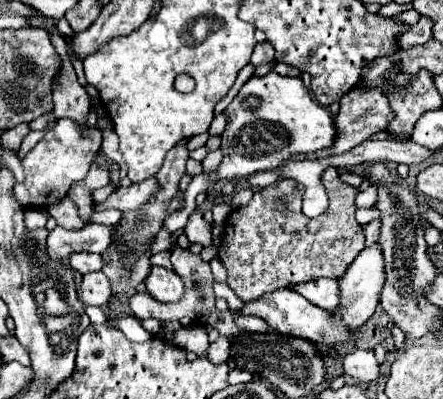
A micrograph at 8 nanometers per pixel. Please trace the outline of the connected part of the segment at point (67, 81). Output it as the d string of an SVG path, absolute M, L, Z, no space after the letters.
M51 36L51 40L53 40L57 54L61 56L61 74L55 80L55 88L53 88L53 104L55 104L53 114L57 120L69 118L81 128L87 128L87 116L91 112L91 98L75 76L63 36Z

